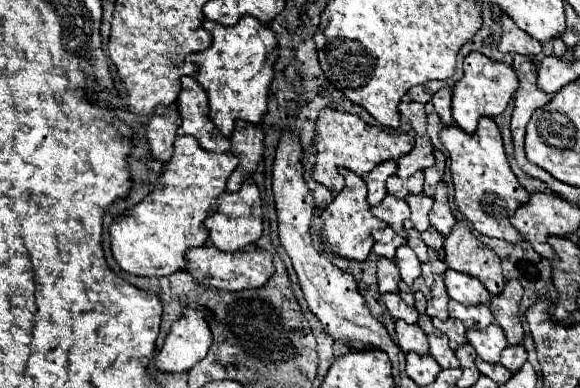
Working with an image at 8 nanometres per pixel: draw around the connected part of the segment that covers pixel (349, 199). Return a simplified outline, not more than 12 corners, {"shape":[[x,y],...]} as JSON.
{"shape":[[340,169],[346,187],[322,213],[322,247],[364,261],[384,229],[366,183]]}

